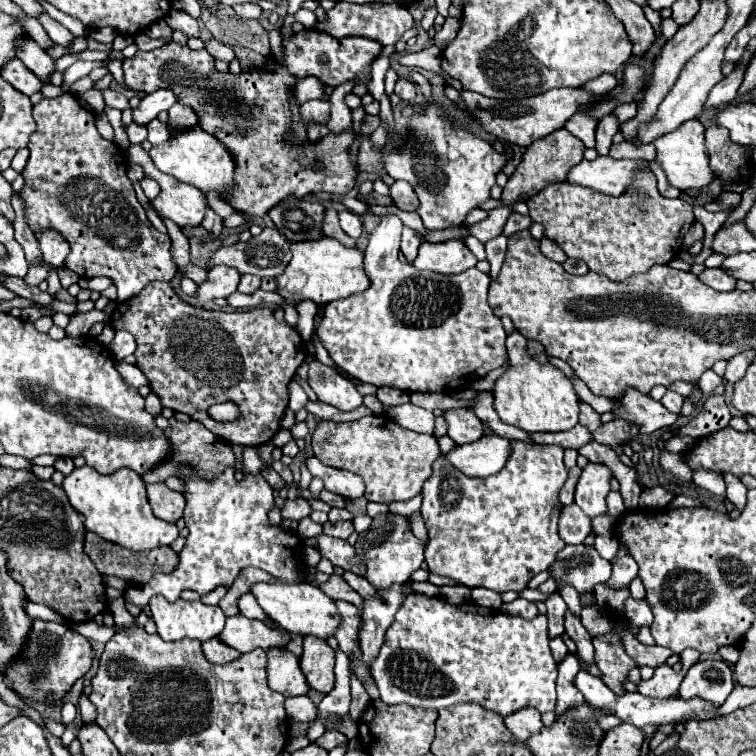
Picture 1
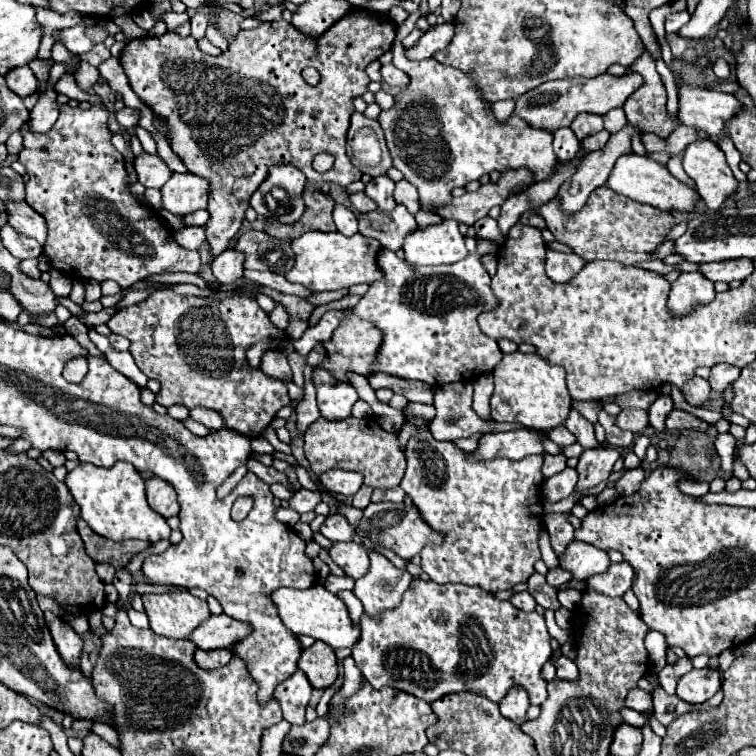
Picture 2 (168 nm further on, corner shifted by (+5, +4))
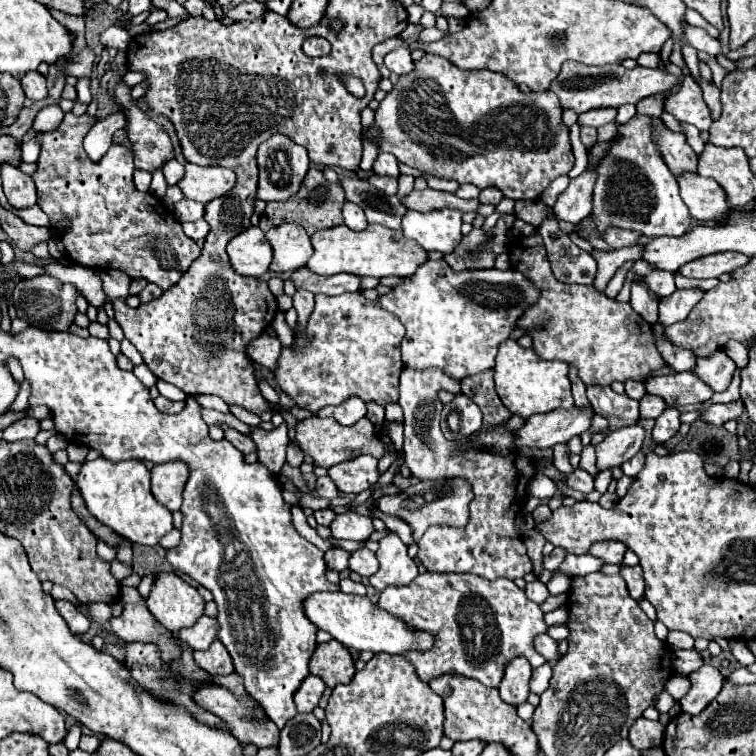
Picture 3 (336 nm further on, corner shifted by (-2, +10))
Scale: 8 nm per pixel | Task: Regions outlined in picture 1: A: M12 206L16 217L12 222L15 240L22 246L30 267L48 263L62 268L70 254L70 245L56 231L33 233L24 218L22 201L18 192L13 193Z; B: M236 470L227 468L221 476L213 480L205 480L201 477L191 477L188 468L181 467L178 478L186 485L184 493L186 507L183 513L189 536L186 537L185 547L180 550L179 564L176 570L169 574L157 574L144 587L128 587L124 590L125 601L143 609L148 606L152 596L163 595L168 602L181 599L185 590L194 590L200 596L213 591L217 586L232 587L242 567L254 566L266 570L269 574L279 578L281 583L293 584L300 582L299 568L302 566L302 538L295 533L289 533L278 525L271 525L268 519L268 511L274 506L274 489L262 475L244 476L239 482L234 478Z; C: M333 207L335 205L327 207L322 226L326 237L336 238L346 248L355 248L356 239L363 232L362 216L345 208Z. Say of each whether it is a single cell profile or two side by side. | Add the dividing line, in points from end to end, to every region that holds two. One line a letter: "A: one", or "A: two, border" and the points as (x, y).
A: two, border (35, 233), (34, 236), (39, 243), (42, 253), (41, 260), (43, 262)
B: one
C: two, border (339, 209), (337, 216), (340, 227), (348, 235), (356, 238)

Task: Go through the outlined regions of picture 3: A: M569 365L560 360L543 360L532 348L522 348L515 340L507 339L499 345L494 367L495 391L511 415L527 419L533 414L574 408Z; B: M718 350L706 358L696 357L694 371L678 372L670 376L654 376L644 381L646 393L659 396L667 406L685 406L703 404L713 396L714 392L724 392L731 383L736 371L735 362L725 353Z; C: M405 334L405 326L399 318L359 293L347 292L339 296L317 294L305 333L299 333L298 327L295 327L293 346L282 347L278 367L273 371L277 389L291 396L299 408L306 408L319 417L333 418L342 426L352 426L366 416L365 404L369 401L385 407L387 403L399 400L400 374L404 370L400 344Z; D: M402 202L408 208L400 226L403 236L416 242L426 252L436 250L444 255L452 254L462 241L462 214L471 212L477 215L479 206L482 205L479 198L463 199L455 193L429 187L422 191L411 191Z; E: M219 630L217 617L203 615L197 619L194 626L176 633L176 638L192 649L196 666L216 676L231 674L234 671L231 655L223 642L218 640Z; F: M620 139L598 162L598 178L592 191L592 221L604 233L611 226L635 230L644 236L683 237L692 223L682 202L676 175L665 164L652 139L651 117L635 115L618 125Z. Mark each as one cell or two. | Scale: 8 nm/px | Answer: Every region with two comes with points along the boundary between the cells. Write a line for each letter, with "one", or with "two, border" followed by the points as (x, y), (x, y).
A: one
B: two, border (693, 373), (704, 382), (713, 392)
C: two, border (366, 402), (360, 397), (350, 395), (338, 404), (325, 404), (315, 414)
D: two, border (408, 210), (431, 211), (448, 207), (458, 209), (462, 213)
E: two, border (217, 640), (206, 649), (193, 651)
F: one

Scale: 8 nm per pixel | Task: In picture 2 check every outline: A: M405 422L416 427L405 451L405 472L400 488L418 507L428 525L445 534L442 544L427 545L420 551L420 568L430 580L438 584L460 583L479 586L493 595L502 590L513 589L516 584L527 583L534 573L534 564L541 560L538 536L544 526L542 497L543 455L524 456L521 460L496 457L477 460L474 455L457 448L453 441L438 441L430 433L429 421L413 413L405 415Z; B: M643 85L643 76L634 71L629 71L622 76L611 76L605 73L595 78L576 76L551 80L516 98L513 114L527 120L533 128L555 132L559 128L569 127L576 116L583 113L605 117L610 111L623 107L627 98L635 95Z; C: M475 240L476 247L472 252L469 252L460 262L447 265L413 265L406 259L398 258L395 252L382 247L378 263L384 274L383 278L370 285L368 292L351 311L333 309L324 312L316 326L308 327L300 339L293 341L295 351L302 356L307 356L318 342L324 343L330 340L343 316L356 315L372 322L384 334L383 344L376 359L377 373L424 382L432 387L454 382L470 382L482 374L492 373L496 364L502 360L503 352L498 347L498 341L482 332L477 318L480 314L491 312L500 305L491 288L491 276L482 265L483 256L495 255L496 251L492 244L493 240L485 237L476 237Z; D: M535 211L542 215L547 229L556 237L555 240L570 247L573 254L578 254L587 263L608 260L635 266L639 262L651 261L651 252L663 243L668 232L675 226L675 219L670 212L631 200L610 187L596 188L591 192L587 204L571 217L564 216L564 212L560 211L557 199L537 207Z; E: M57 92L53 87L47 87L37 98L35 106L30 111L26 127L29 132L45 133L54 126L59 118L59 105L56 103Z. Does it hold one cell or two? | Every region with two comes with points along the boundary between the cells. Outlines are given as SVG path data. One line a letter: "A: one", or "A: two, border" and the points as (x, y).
A: one
B: one
C: one
D: one
E: one

